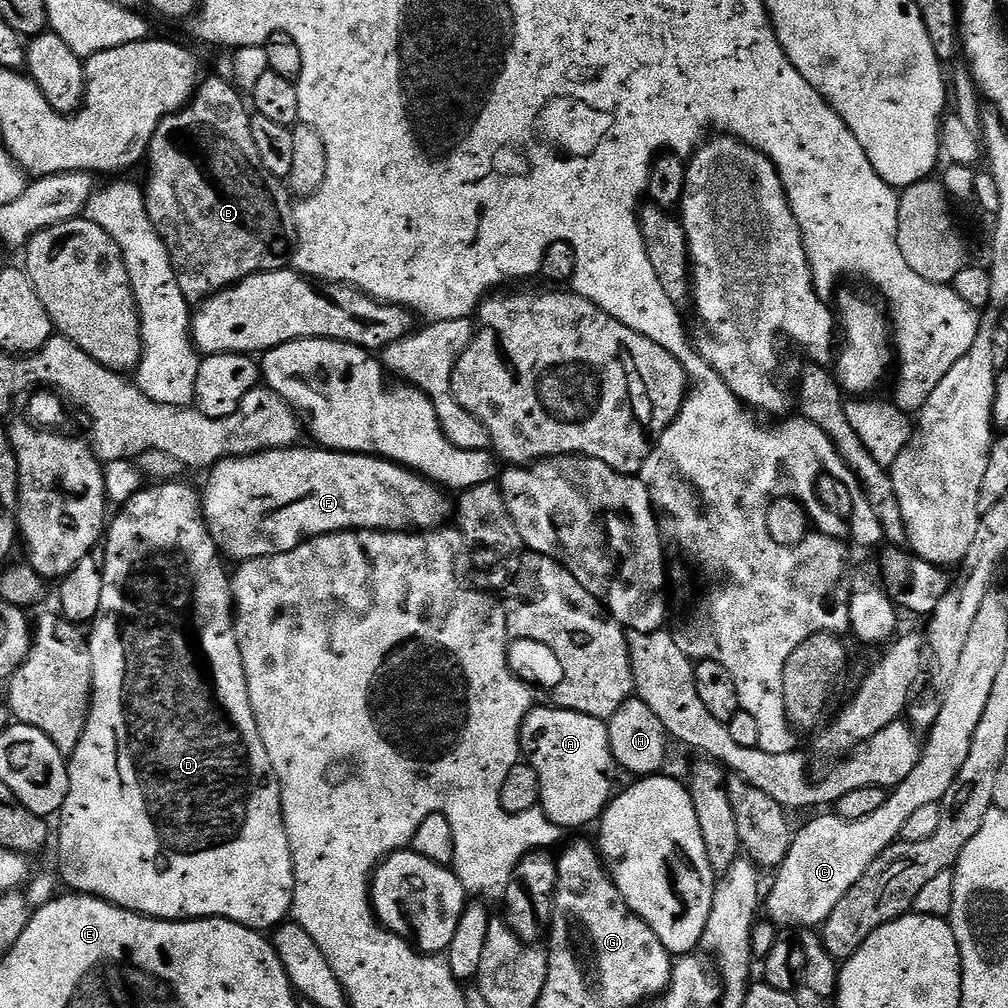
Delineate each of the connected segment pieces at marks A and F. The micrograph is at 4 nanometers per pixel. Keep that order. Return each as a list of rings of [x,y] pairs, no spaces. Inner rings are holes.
[[[551,706],[533,707],[520,727],[523,759],[538,774],[539,807],[562,830],[595,825],[614,795],[608,725],[598,718]]]
[[[319,446],[304,447],[275,448],[253,456],[230,458],[218,462],[207,473],[204,492],[202,488],[204,523],[216,547],[229,561],[243,562],[263,556],[277,556],[294,550],[315,536],[329,536],[331,532],[415,532],[435,530],[449,523],[453,511],[448,501],[449,493],[440,485],[424,479],[420,473],[411,472],[409,468],[394,464],[391,460],[381,460],[379,456],[333,452]]]

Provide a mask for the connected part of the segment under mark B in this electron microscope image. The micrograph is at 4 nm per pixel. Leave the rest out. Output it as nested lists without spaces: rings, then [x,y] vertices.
[[[215,74],[209,76],[209,80],[208,77],[201,79],[199,88],[192,95],[192,101],[185,108],[167,116],[158,126],[158,130],[154,130],[154,138],[150,142],[146,157],[148,184],[143,185],[144,201],[146,210],[150,214],[150,222],[166,246],[172,269],[178,278],[178,290],[182,290],[182,294],[190,302],[207,300],[216,292],[221,292],[222,289],[229,288],[230,285],[259,272],[273,272],[279,268],[289,267],[292,249],[296,247],[293,197],[282,183],[281,177],[270,174],[270,170],[266,170],[266,166],[262,166],[262,158],[258,158],[258,150],[254,146],[254,134],[250,134],[252,116],[245,97],[232,84],[222,82],[220,76]]]

